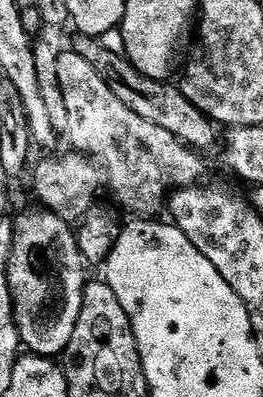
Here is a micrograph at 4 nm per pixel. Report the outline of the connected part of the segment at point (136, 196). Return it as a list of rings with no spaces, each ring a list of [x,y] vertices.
[[[73,50],[59,51],[56,78],[60,78],[64,106],[68,109],[68,126],[64,136],[65,139],[70,139],[69,147],[83,156],[90,157],[100,165],[108,188],[110,184],[111,194],[119,200],[117,203],[123,209],[126,207],[128,211],[134,212],[130,214],[138,218],[157,217],[159,215],[157,212],[161,208],[163,211],[171,193],[179,188],[193,188],[201,181],[198,179],[206,172],[206,164],[201,160],[203,157],[163,127],[153,125],[152,122],[140,118],[138,114],[134,114],[132,110],[124,106],[124,103],[120,102],[119,98],[116,98],[112,90],[101,80],[100,74],[80,54]]]

